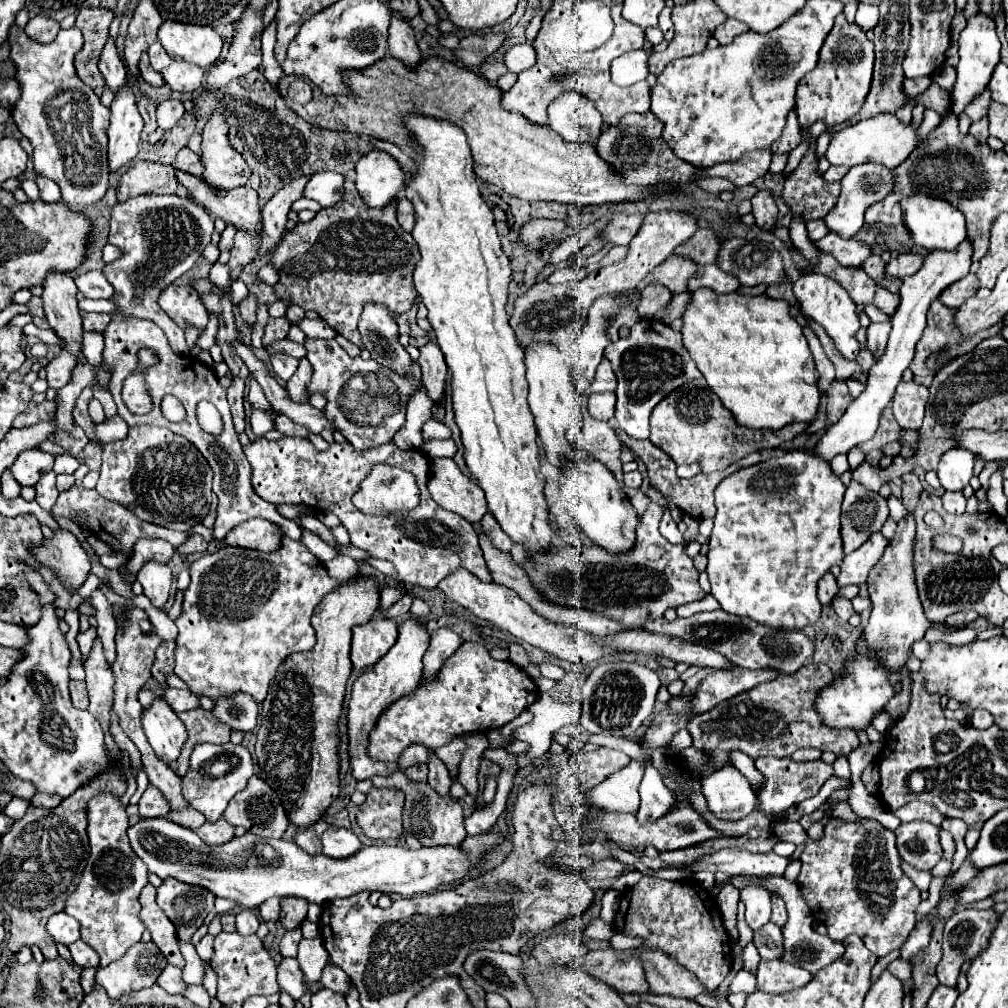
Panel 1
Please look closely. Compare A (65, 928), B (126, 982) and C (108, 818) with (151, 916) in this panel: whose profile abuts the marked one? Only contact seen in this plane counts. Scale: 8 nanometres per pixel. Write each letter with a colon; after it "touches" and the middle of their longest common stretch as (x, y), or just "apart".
A: apart
B: touches (160, 951)
C: touches (141, 907)

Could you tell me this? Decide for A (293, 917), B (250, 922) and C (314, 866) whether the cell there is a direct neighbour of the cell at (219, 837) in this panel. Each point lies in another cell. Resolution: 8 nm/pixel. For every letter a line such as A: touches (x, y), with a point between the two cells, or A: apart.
A: apart
B: apart
C: touches (209, 843)

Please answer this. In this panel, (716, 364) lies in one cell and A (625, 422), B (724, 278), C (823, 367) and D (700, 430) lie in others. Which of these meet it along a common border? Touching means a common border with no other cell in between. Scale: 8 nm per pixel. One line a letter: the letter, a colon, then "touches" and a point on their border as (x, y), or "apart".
A: touches (689, 354)
B: touches (713, 291)
C: touches (812, 359)
D: touches (745, 425)

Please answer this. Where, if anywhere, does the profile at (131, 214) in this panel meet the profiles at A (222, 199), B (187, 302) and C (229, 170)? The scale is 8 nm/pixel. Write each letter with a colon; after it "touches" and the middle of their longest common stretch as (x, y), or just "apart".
A: touches (204, 208)
B: touches (164, 310)
C: apart

